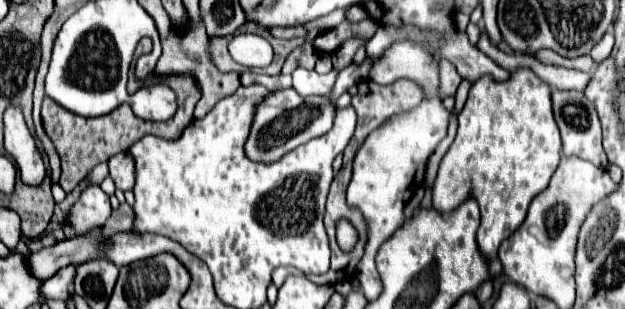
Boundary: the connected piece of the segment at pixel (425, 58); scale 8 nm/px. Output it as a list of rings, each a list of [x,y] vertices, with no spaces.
[[[403,41],[391,45],[371,67],[369,73],[375,83],[393,83],[397,79],[413,79],[425,91],[437,89],[437,59],[425,49]]]

